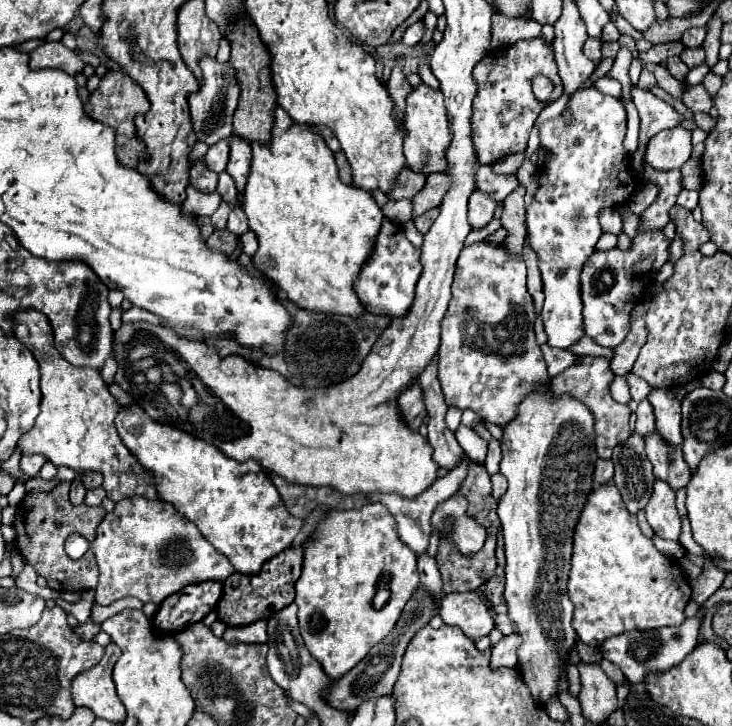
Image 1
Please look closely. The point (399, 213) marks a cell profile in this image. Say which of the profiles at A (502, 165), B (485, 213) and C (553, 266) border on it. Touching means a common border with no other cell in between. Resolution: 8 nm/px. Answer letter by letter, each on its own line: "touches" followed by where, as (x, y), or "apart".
A: apart
B: apart
C: apart

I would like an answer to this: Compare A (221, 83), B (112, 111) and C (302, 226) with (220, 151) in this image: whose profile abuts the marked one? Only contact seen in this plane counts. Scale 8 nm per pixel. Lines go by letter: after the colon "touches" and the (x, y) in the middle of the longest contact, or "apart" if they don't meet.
A: touches (220, 140)
B: apart
C: apart

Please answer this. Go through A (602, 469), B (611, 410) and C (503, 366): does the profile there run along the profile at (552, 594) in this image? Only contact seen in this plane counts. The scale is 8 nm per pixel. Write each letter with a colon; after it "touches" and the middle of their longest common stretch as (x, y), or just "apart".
A: touches (594, 471)
B: touches (590, 412)
C: touches (519, 403)

